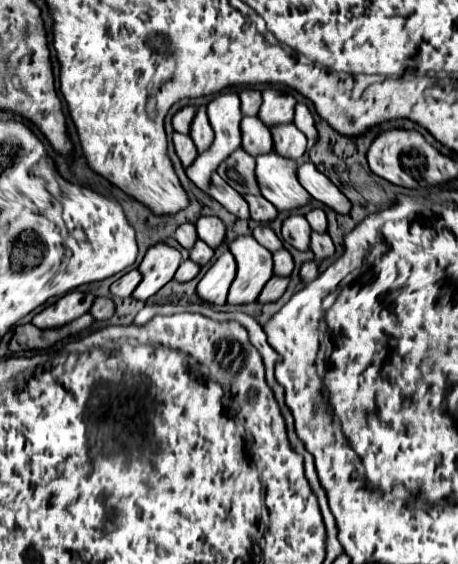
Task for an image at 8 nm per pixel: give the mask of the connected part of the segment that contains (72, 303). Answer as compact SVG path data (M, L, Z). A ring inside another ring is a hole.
M69 292L69 294L61 296L57 302L43 308L39 314L35 314L31 324L35 324L41 330L57 328L61 324L69 324L89 310L89 304L93 304L93 298L95 298L93 294Z

